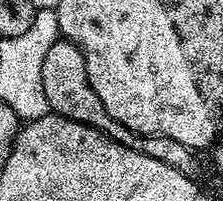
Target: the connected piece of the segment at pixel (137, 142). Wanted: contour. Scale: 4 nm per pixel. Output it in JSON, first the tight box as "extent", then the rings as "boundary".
{"extent":[42,40,200,179],"boundary":[[[58,40],[46,52],[46,60],[42,60],[42,88],[46,91],[46,104],[49,111],[58,116],[66,116],[70,120],[78,120],[78,124],[86,124],[90,128],[100,130],[106,136],[110,136],[118,144],[126,148],[134,148],[134,152],[142,152],[142,156],[154,156],[154,160],[162,160],[162,164],[170,164],[170,168],[178,168],[186,176],[199,179],[200,162],[197,151],[186,148],[186,144],[178,144],[178,140],[170,140],[166,136],[150,136],[130,132],[106,108],[102,108],[102,100],[98,100],[98,92],[90,84],[86,76],[86,60],[84,54],[67,40]]]}

